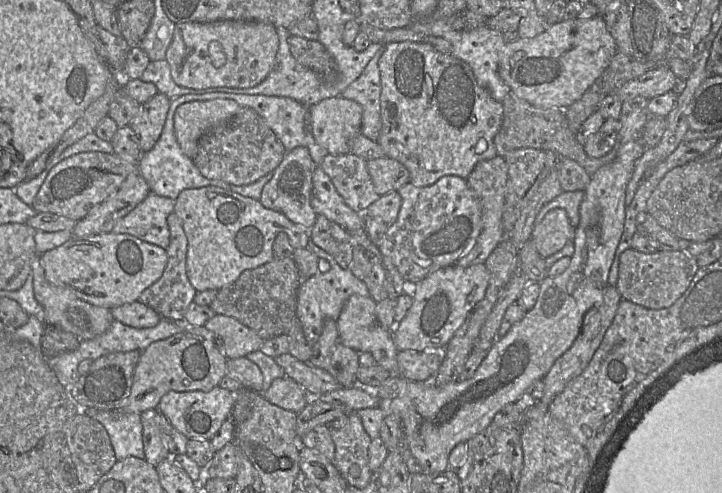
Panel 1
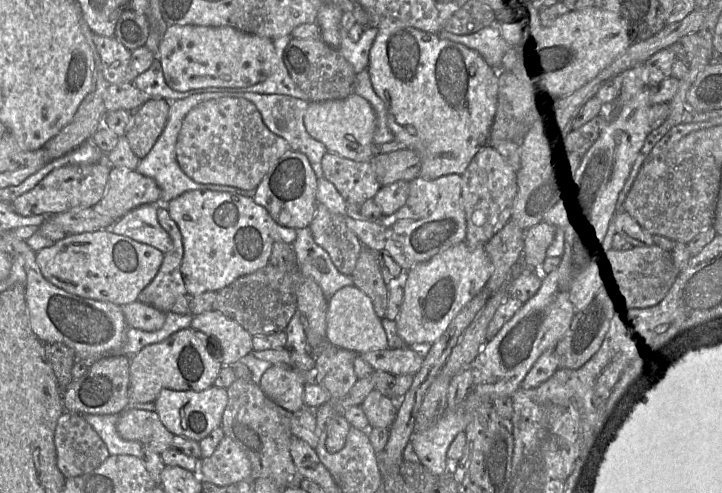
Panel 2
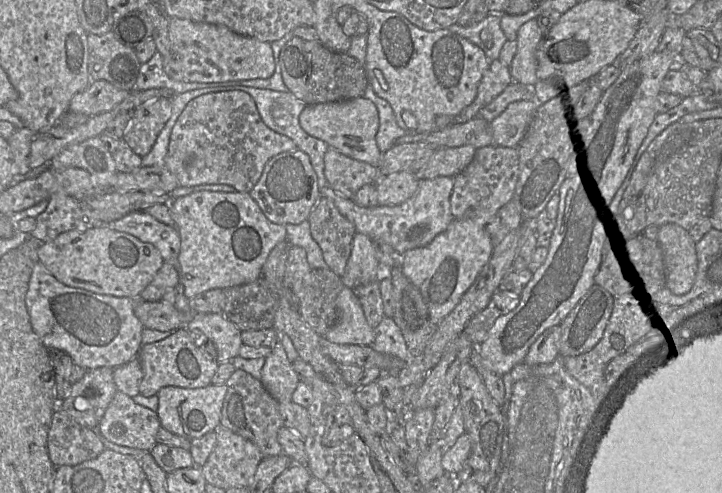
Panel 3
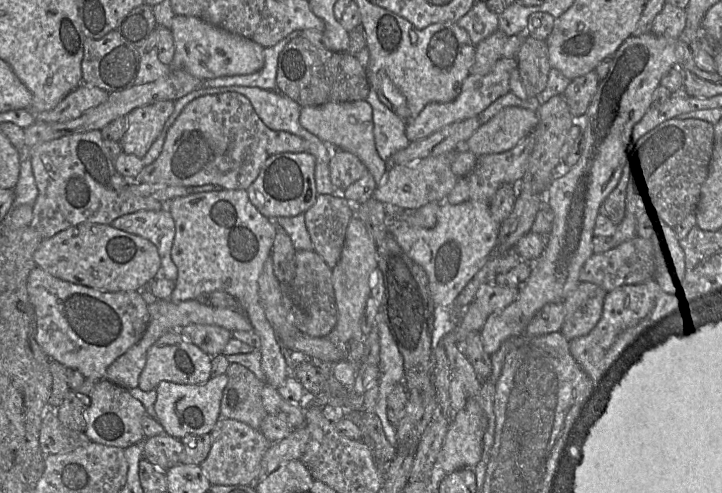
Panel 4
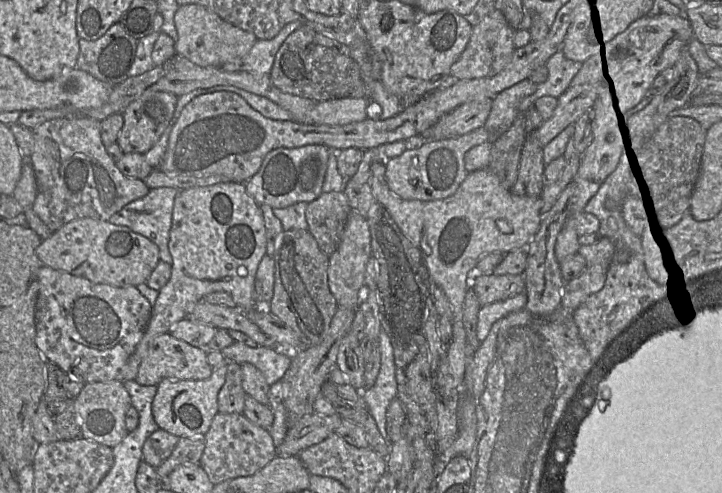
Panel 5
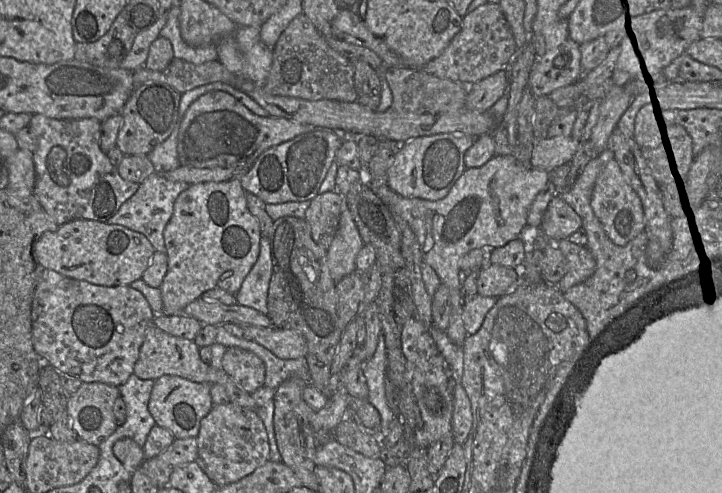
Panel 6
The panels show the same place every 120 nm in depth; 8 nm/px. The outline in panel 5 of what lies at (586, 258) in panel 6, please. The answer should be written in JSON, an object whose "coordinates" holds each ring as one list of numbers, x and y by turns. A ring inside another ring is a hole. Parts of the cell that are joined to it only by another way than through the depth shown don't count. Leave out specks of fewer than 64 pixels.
{"coordinates":[[600,237,591,245,580,245,577,254,585,259,586,266,580,276,566,282,561,306,575,311,590,295,601,290,614,253,615,245,606,237]]}

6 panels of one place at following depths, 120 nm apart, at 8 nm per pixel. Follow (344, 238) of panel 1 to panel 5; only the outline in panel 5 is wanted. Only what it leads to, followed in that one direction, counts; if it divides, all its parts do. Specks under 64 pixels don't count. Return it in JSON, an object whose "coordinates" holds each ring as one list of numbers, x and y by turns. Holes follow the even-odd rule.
{"coordinates":[[343,190,322,192,317,199,308,203,305,212,308,230,320,250,329,257,340,243,351,210]]}

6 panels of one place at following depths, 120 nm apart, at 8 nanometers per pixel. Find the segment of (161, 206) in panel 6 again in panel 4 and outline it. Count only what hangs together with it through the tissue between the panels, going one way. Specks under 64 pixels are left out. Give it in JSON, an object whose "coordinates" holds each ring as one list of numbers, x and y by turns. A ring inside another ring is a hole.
{"coordinates":[[167,206,159,211,137,211,123,215,110,225,150,241,158,249,161,275,176,281,177,268,171,259,175,225]]}

